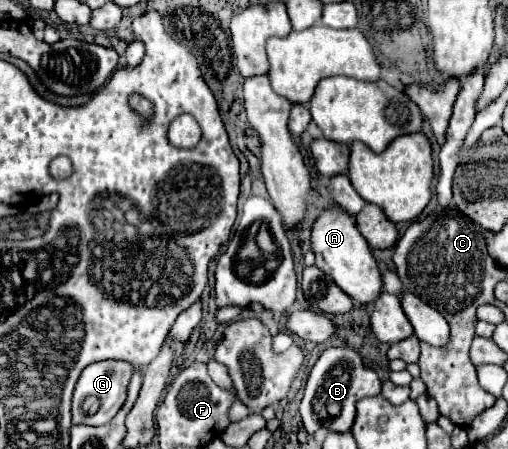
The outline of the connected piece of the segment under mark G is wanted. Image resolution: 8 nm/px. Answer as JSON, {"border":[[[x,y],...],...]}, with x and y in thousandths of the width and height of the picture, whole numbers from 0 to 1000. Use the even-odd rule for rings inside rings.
{"border":[[[207,802],[171,815],[144,873],[144,944],[171,944],[171,949],[203,949],[211,944],[242,904],[250,886],[250,855],[258,846],[262,820],[250,806],[234,802]]]}

